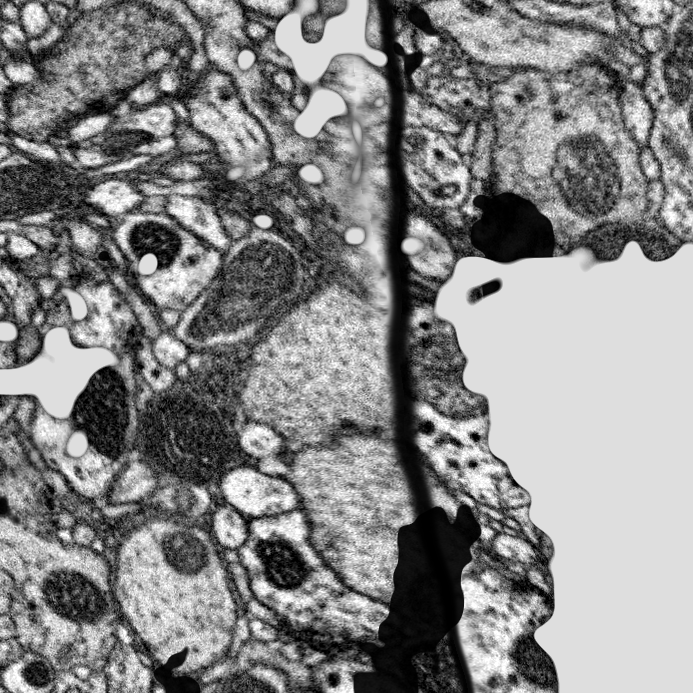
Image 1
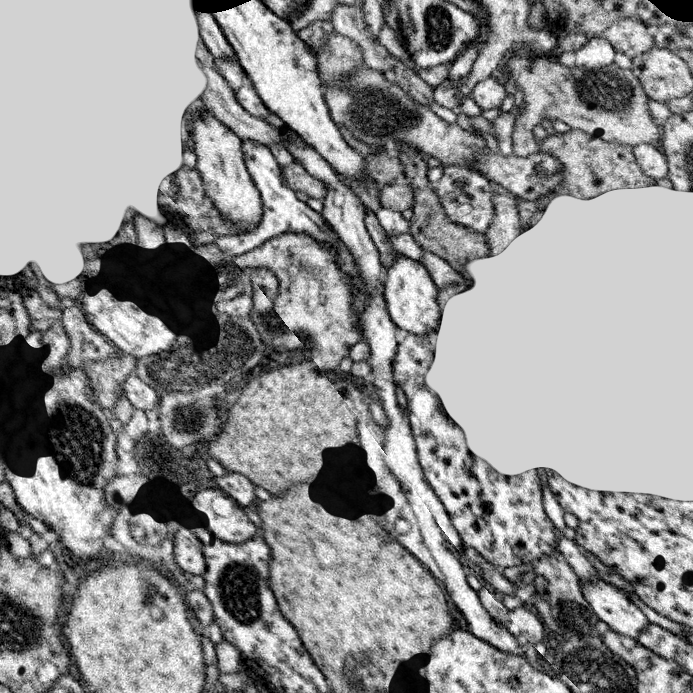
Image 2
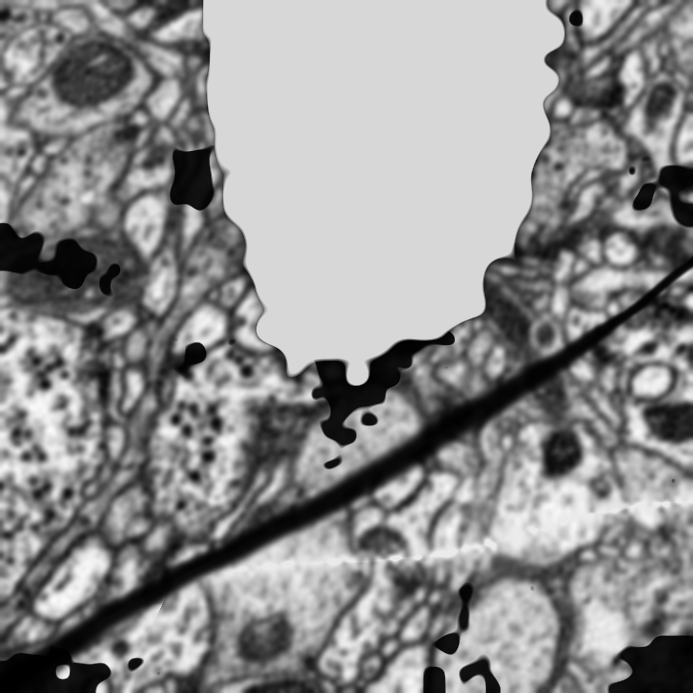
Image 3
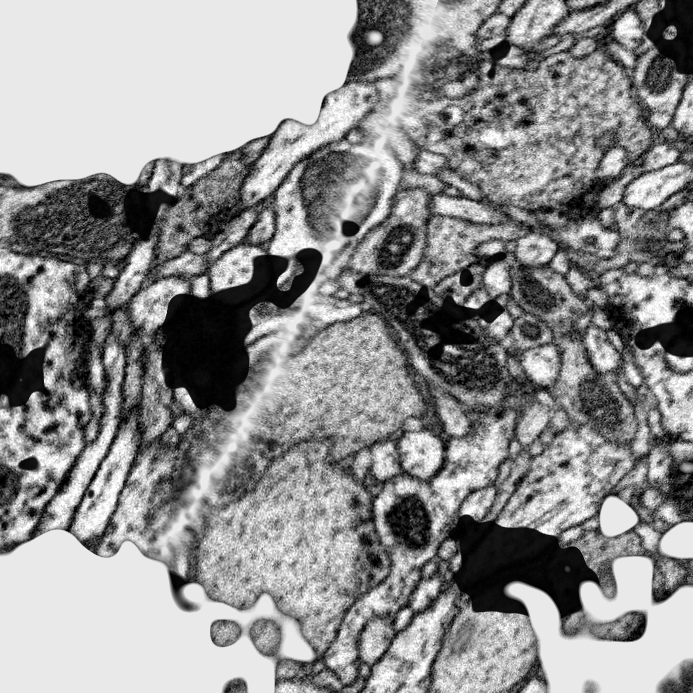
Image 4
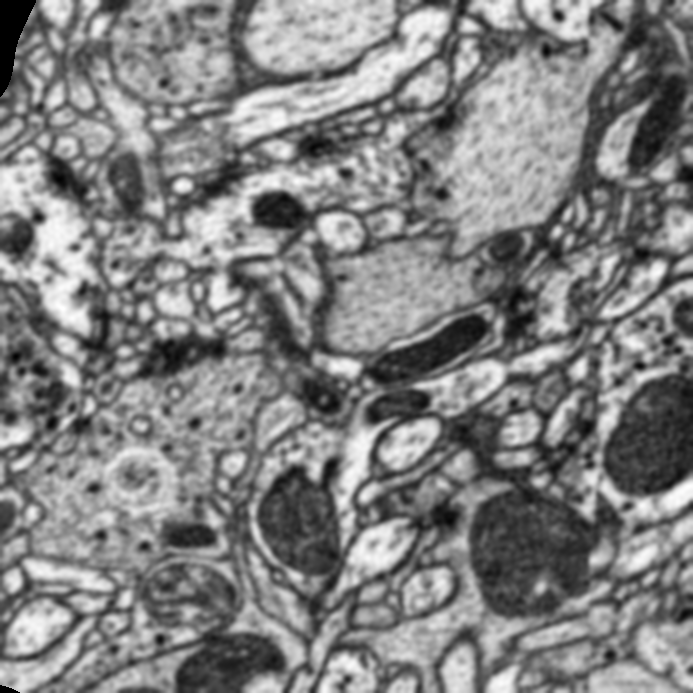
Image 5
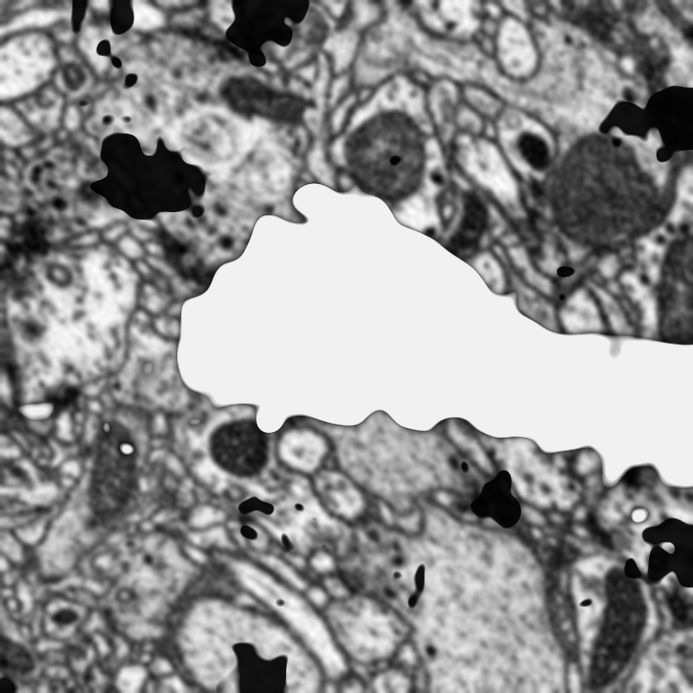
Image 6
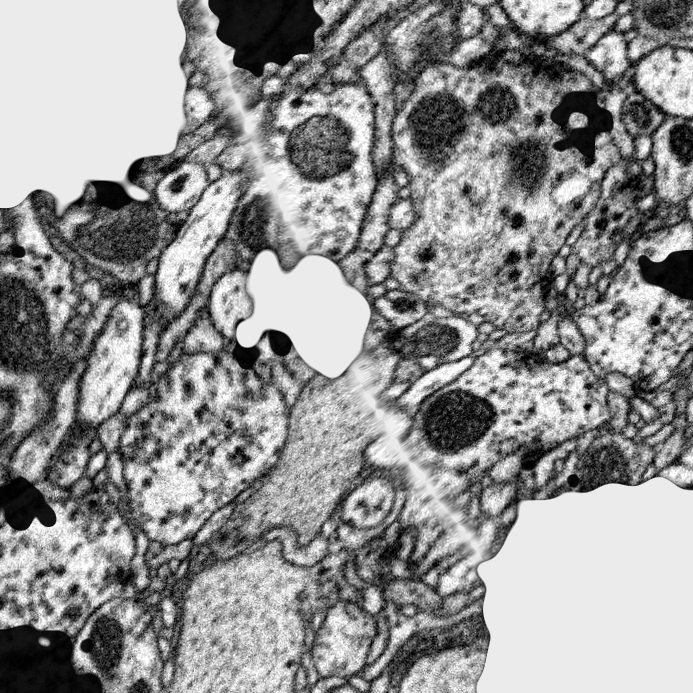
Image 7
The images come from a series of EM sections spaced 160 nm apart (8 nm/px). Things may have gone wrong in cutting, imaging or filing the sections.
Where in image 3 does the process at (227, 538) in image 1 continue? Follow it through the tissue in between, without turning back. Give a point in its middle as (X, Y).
(448, 527)

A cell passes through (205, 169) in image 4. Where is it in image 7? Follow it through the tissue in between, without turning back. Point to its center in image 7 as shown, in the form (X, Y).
(184, 183)

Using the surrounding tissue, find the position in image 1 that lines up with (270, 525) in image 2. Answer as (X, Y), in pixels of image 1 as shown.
(322, 486)

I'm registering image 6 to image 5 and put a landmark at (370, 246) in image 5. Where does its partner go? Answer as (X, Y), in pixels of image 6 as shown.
(318, 452)

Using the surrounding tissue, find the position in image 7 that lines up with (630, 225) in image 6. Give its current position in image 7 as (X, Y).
(87, 251)

